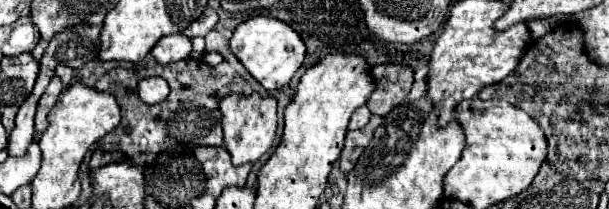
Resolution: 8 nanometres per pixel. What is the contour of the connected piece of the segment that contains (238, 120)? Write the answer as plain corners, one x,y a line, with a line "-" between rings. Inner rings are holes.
232,93
220,101
224,147
230,151
234,165
254,163
272,147
276,137
276,123
278,123
276,105
278,103
274,97
262,97
258,93
252,93
252,95

